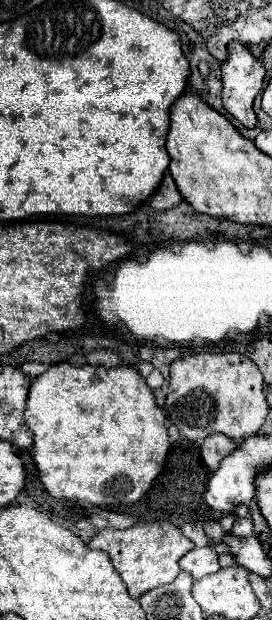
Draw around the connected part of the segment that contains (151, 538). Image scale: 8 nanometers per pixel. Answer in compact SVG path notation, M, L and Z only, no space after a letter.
M145 522L135 524L125 530L99 530L91 542L89 548L97 548L109 554L111 564L123 578L127 592L131 598L139 598L151 588L169 584L179 574L179 558L187 554L193 548L193 542L183 536L181 528L169 524L169 522Z

